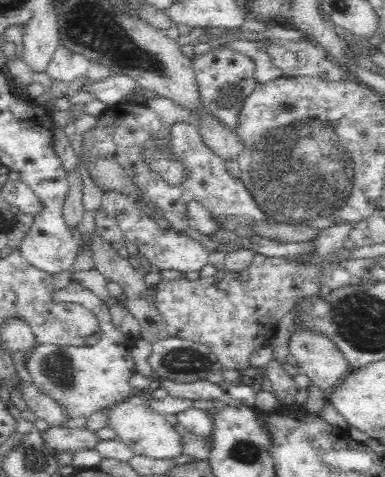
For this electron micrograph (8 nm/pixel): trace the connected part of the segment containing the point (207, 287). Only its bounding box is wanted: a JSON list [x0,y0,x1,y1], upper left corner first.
[153,253,324,372]

